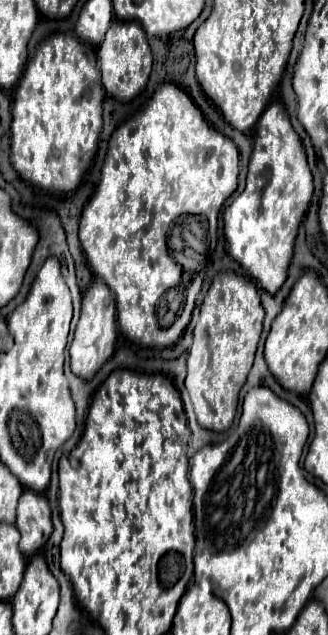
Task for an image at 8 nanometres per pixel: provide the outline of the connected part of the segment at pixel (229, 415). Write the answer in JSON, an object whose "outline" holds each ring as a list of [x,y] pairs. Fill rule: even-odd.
{"outline":[[[221,271],[215,275],[201,305],[201,315],[193,331],[193,345],[187,351],[185,387],[201,427],[211,431],[225,431],[231,427],[237,413],[239,391],[253,365],[263,317],[265,309],[253,279],[237,275],[235,271]]]}

